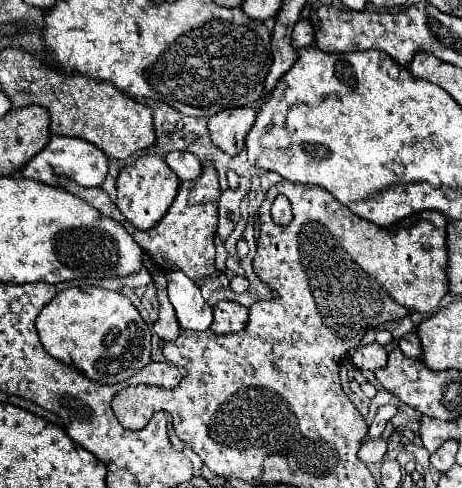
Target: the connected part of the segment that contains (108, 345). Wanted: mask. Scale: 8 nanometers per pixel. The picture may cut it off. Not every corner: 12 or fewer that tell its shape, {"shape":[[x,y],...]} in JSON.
{"shape":[[60,291],[36,319],[44,349],[114,385],[150,363],[128,297]]}

